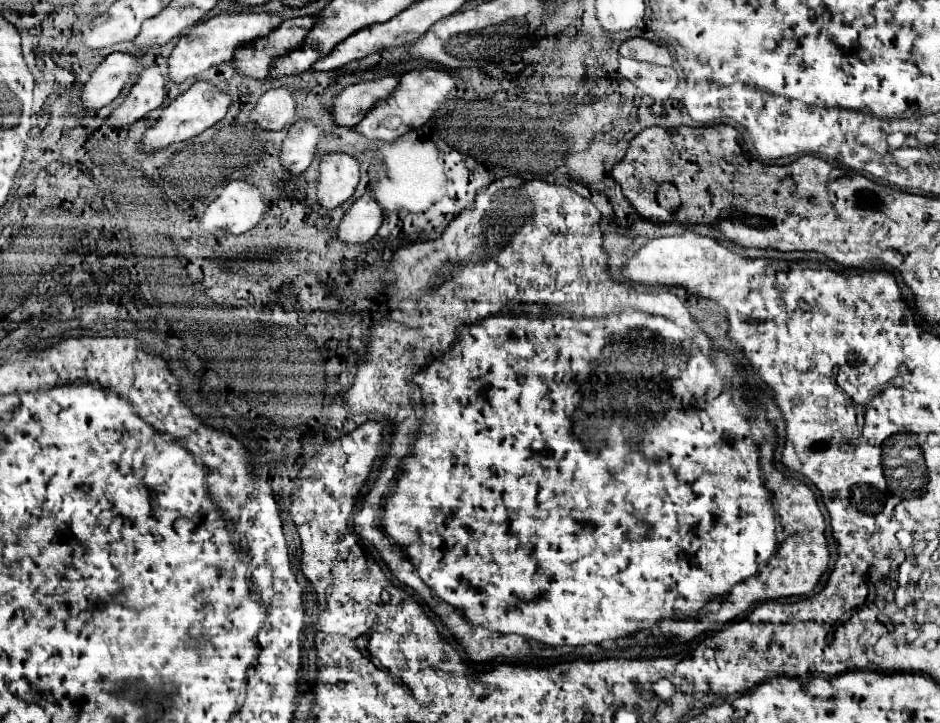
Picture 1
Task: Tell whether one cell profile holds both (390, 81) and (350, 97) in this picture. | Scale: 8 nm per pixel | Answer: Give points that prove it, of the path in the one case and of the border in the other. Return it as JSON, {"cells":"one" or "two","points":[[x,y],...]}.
{"cells":"one","points":[[353,94]]}

